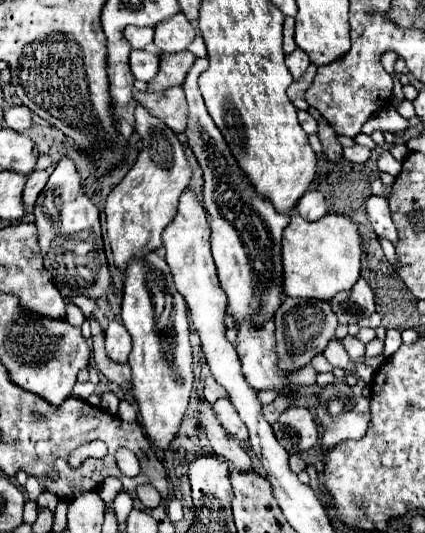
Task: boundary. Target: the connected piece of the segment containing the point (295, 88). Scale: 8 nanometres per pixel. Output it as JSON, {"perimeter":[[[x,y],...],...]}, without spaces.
{"perimeter":[[[310,65],[310,67],[306,69],[306,73],[288,87],[288,97],[290,97],[290,101],[294,103],[294,107],[298,107],[298,109],[308,109],[308,103],[306,103],[306,99],[304,99],[304,93],[306,93],[306,87],[312,83],[314,75],[316,75],[316,65]]]}

